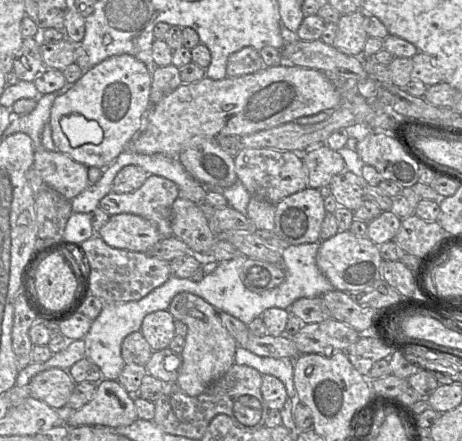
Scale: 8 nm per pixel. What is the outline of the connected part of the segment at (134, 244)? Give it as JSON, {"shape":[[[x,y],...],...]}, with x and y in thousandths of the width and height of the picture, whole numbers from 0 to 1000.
{"shape":[[[275,483],[240,488],[206,531],[245,562],[303,574],[351,542],[331,503]]]}

